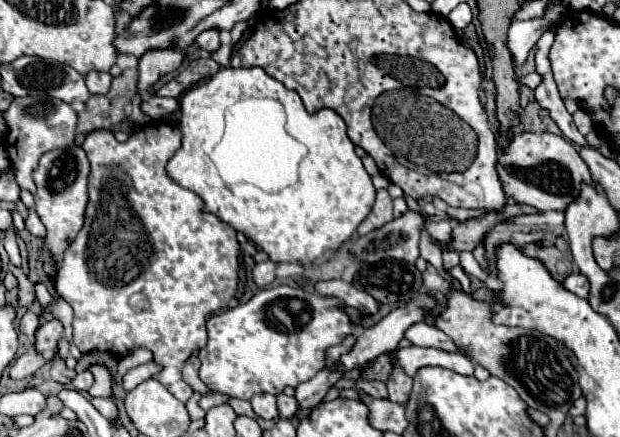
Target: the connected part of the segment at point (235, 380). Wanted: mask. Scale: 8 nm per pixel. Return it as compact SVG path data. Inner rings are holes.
M289 285L261 289L247 303L237 305L233 309L225 309L207 321L209 341L199 351L199 359L201 359L199 379L211 391L237 397L237 399L249 401L253 393L261 393L261 391L279 395L283 393L285 385L297 387L299 383L315 377L315 373L325 367L327 361L325 349L333 345L341 345L345 337L355 333L355 329L357 325L349 319L343 301L339 301L337 297L323 297L319 293L309 293L299 287L293 289Z

